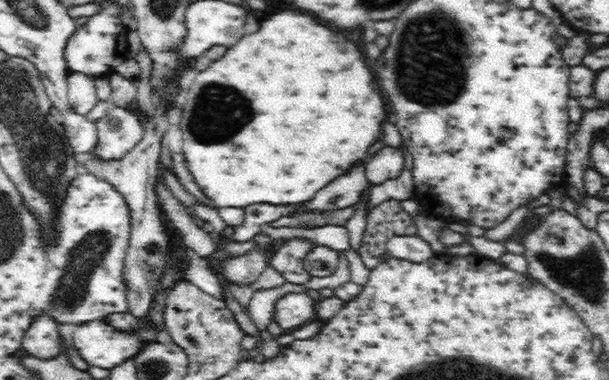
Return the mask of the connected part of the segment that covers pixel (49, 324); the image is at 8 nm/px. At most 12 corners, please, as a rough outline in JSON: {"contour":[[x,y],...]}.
{"contour":[[49,316],[33,320],[23,354],[52,360],[61,351],[59,324]]}

